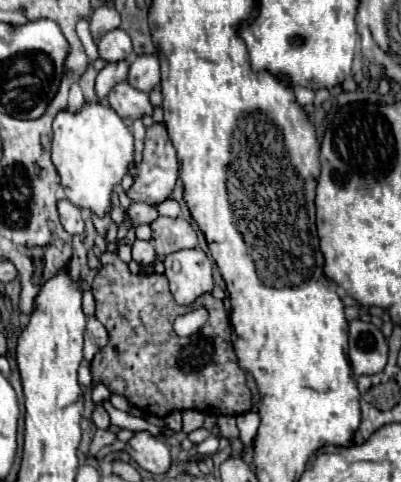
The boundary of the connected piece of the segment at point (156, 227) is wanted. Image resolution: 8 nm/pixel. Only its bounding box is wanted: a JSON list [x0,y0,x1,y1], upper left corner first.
[152,216,198,256]

